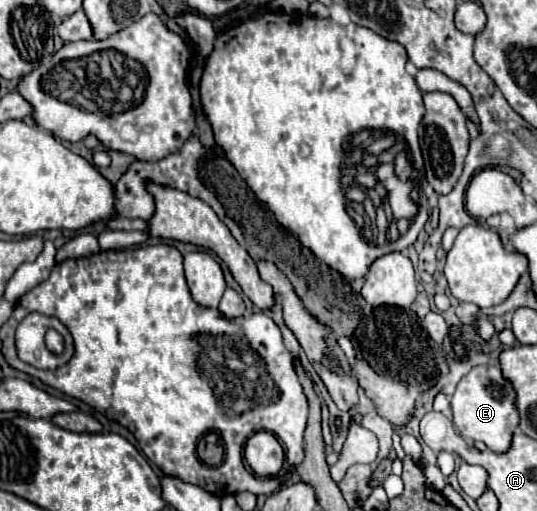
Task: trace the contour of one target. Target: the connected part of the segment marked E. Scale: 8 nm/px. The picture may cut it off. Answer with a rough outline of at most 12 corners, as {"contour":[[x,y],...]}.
{"contour":[[475,366],[451,396],[465,440],[503,454],[519,426],[513,384]]}

